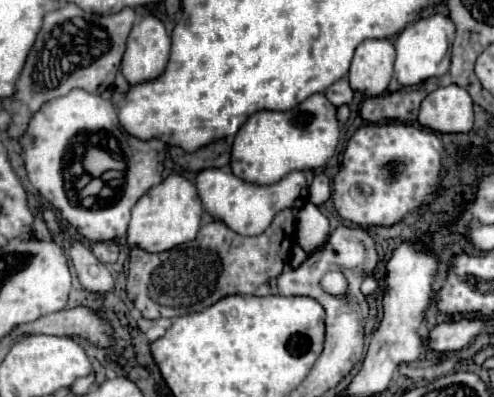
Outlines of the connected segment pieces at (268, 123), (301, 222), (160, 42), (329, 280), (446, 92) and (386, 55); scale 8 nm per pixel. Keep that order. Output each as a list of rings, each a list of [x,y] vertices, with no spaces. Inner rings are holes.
[[[316,93],[290,111],[258,111],[236,133],[232,145],[232,173],[248,183],[272,185],[290,171],[318,169],[334,155],[340,139],[336,107],[324,93]]]
[[[306,203],[296,215],[296,241],[306,251],[312,253],[326,243],[330,235],[328,219],[320,213],[314,203]]]
[[[146,15],[130,31],[122,59],[122,75],[130,85],[158,79],[168,63],[170,37],[160,19]]]
[[[326,273],[326,277],[322,279],[322,287],[328,291],[328,293],[334,293],[334,295],[342,295],[346,293],[346,277],[342,273]]]
[[[458,85],[440,87],[430,93],[420,107],[420,125],[438,133],[468,133],[474,123],[472,99]]]
[[[368,39],[358,45],[348,73],[350,87],[366,97],[382,95],[392,79],[396,51],[388,39]]]

